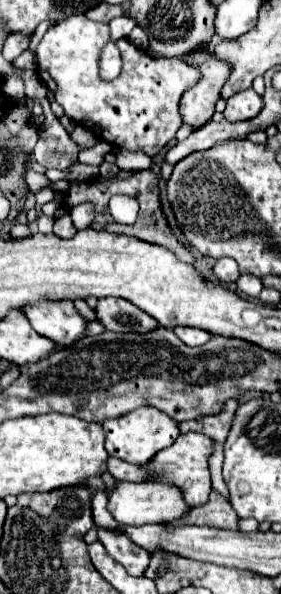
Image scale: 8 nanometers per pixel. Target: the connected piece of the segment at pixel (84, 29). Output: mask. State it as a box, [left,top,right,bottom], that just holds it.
[35,16,199,156]

